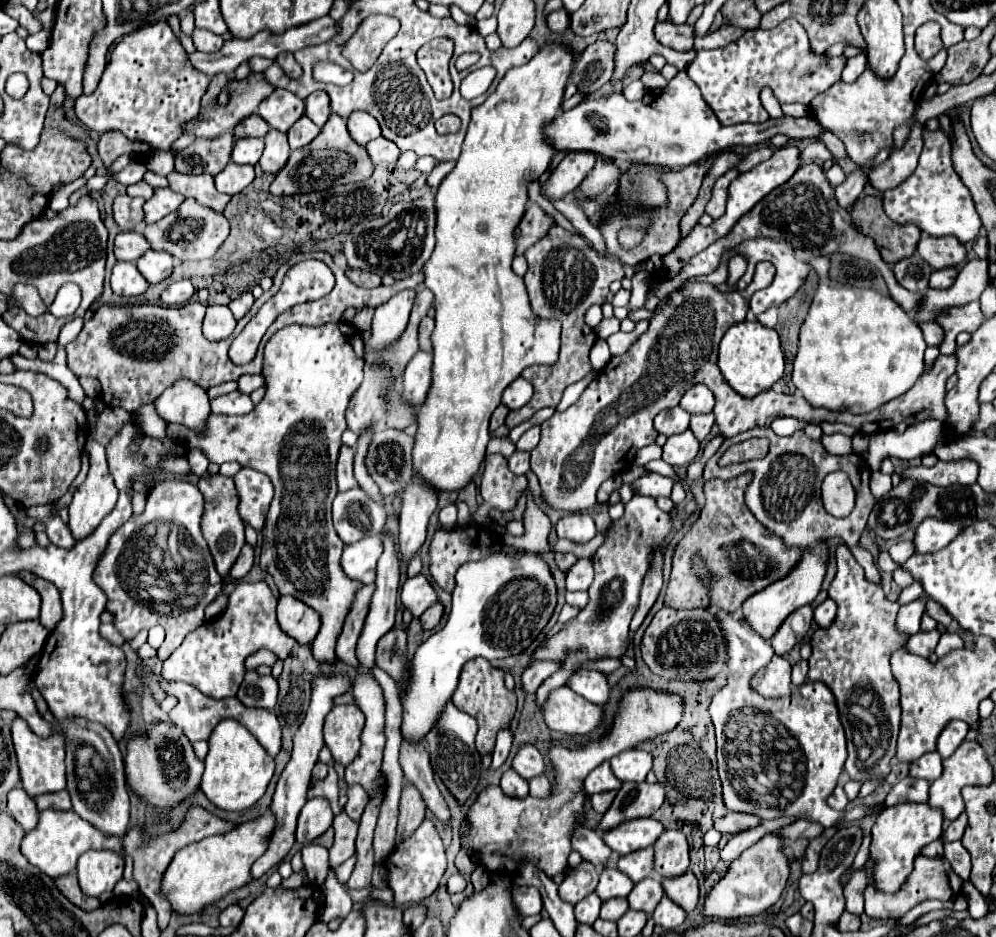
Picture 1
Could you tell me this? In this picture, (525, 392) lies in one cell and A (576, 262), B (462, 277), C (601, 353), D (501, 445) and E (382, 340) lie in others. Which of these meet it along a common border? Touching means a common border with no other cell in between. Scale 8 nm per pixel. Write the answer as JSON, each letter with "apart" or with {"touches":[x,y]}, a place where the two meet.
{"A":{"touches":[532,393]},"B":{"touches":[506,387]},"C":"apart","D":"apart","E":"apart"}

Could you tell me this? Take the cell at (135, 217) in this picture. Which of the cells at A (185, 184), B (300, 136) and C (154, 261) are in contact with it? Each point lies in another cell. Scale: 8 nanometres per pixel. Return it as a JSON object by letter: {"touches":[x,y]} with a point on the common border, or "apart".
{"A":"apart","B":"apart","C":"apart"}

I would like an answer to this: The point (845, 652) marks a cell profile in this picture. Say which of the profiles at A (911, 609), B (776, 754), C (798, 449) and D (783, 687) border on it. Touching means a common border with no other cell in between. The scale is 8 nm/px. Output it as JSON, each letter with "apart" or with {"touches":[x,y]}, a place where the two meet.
{"A":{"touches":[897,623]},"B":{"touches":[838,716]},"C":{"touches":[860,566]},"D":"apart"}

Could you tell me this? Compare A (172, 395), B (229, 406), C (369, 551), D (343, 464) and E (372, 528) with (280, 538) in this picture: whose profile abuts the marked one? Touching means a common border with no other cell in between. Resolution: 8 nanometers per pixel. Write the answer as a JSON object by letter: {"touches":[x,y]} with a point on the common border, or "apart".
{"A":{"touches":[189,426]},"B":{"touches":[235,415]},"C":{"touches":[344,571]},"D":{"touches":[335,469]},"E":{"touches":[332,521]}}

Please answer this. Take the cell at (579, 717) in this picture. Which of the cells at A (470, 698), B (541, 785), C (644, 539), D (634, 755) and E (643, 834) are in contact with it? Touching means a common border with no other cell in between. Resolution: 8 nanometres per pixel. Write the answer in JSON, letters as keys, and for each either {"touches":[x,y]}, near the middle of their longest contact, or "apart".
{"A":"apart","B":"apart","C":{"touches":[550,693]},"D":"apart","E":"apart"}

